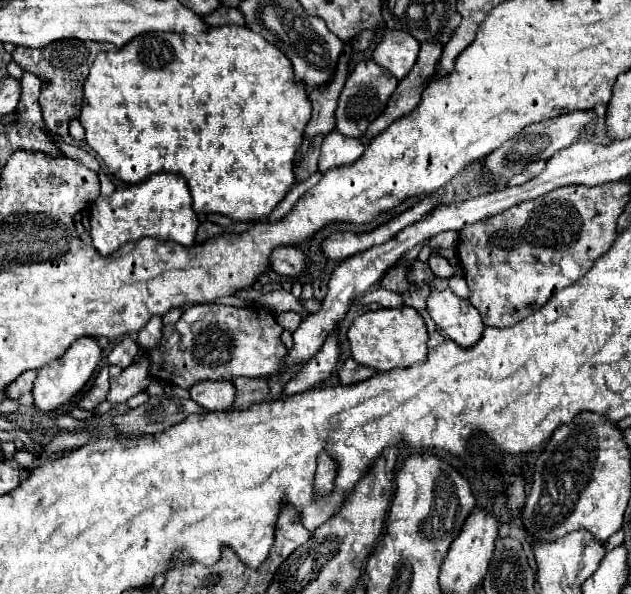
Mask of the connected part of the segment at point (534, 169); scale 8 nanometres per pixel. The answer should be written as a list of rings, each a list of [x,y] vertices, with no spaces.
[[[531,163],[521,175],[513,177],[509,183],[511,183],[511,185],[523,185],[523,183],[527,183],[529,179],[533,179],[535,175],[541,175],[541,173],[543,173],[543,167],[545,167],[545,163]]]

